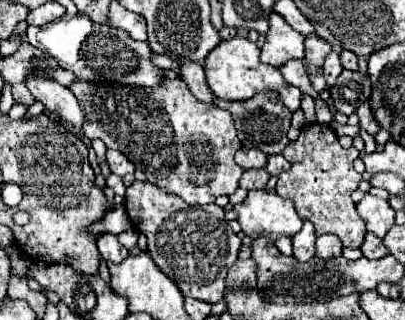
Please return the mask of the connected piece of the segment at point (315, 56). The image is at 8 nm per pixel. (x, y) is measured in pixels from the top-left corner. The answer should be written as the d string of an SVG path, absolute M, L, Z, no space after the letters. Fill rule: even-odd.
M308 36L304 40L304 44L306 44L306 70L308 70L308 78L314 86L314 80L318 80L318 76L322 76L324 56L332 50L332 46L318 36Z

